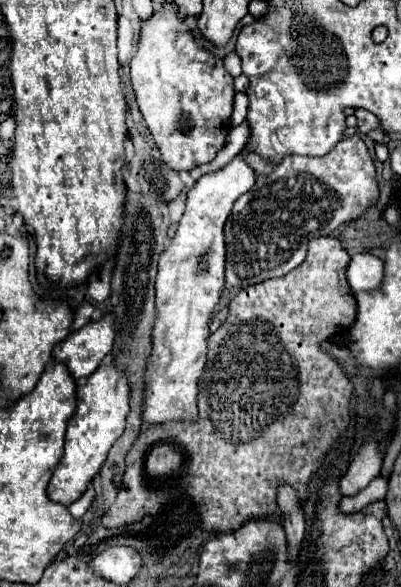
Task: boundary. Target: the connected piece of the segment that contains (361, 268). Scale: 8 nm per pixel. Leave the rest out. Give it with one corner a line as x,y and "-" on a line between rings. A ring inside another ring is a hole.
354,254
346,268
346,278
354,292
376,290
384,278
384,262
372,254

